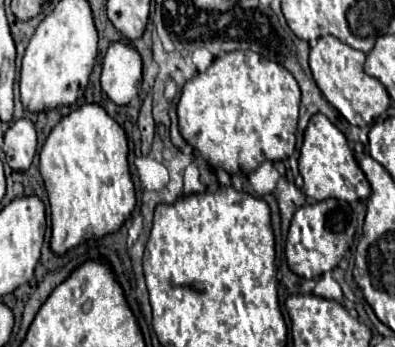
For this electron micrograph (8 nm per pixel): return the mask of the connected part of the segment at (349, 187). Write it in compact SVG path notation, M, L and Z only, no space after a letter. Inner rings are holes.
M317 113L311 117L305 139L299 155L299 173L303 175L303 193L313 201L323 201L329 197L343 201L357 201L361 195L369 195L369 187L365 189L365 175L359 169L353 149L347 145L345 135L323 115Z

